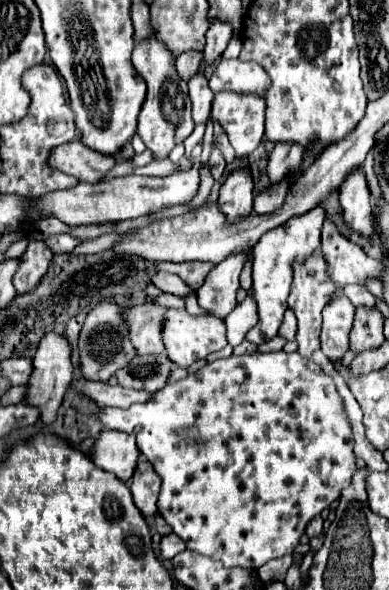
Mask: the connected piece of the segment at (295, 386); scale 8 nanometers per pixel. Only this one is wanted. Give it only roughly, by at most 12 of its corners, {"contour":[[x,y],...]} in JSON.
{"contour":[[231,355],[99,407],[189,551],[259,569],[355,473],[335,383]]}

